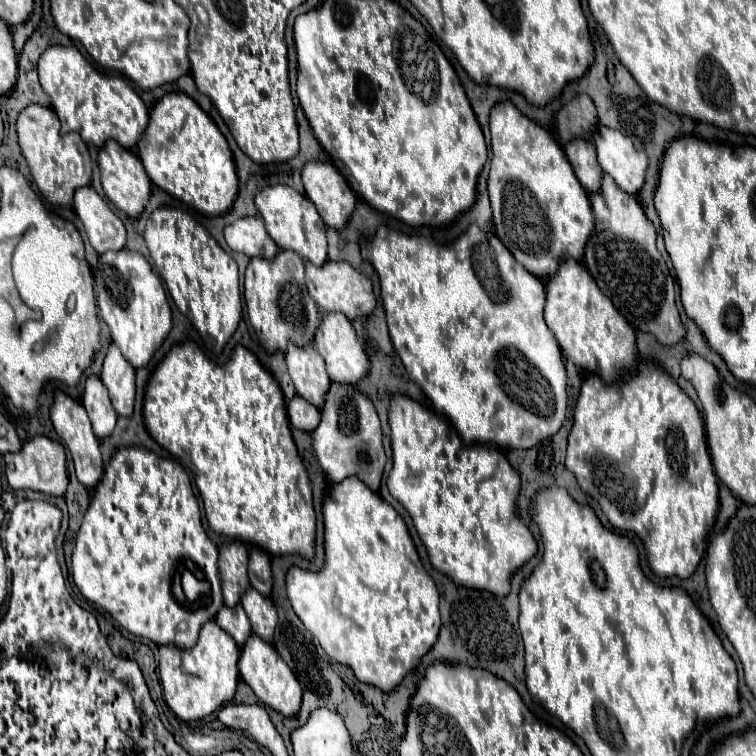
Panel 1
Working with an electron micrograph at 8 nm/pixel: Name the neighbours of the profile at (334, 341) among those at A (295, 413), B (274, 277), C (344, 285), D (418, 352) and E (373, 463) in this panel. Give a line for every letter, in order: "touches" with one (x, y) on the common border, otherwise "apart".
A: apart
B: touches (317, 328)
C: touches (341, 313)
D: apart
E: touches (343, 383)

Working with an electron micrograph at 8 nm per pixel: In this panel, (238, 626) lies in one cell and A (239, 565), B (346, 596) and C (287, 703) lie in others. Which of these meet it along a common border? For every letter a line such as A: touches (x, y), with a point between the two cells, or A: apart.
A: touches (231, 606)
B: apart
C: touches (246, 641)

